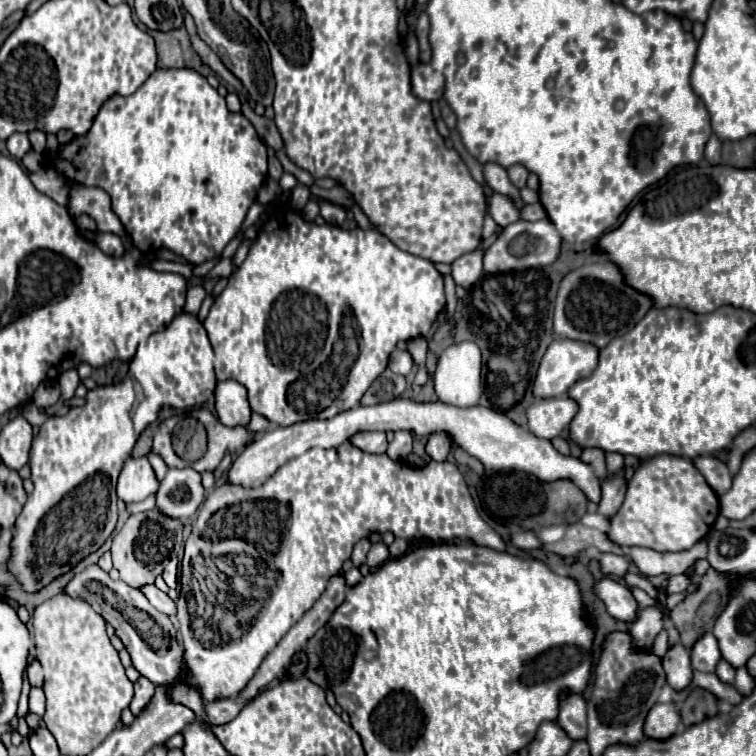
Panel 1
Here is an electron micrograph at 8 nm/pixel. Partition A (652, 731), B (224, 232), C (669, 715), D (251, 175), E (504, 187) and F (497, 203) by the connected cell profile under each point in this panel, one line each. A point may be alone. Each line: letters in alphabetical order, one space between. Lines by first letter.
A C
B D
E
F

